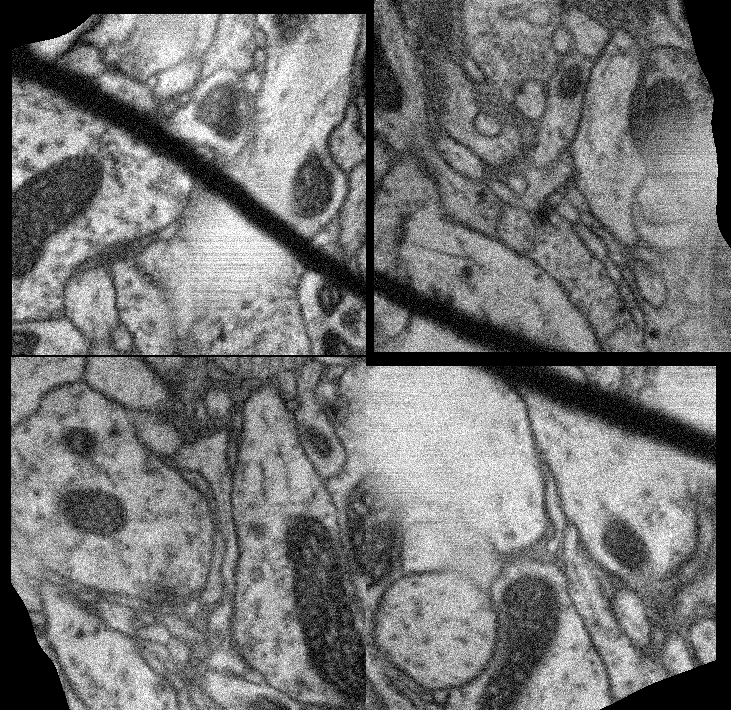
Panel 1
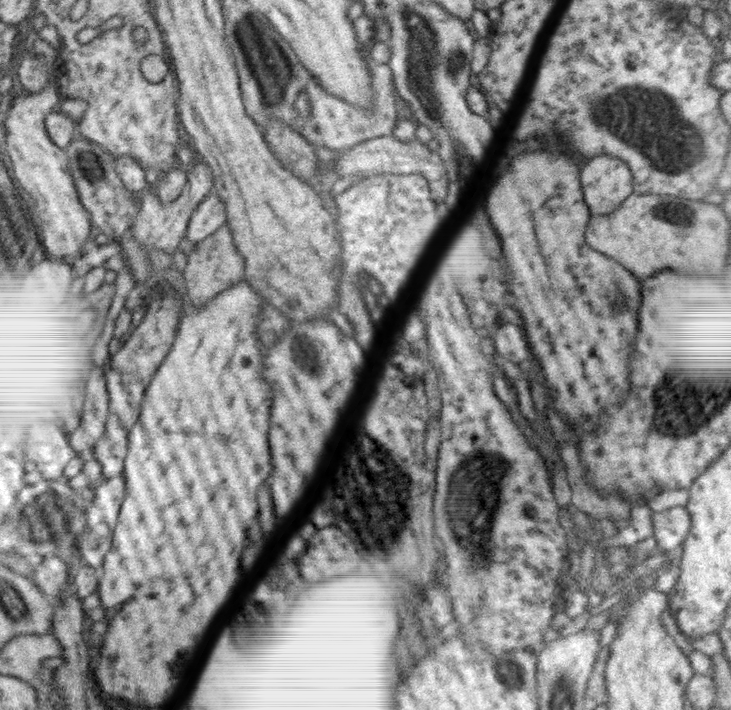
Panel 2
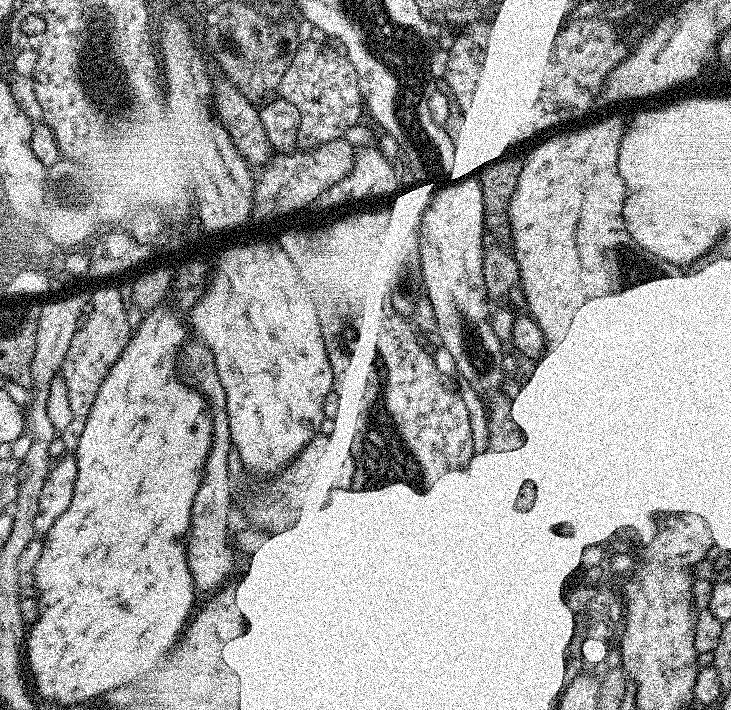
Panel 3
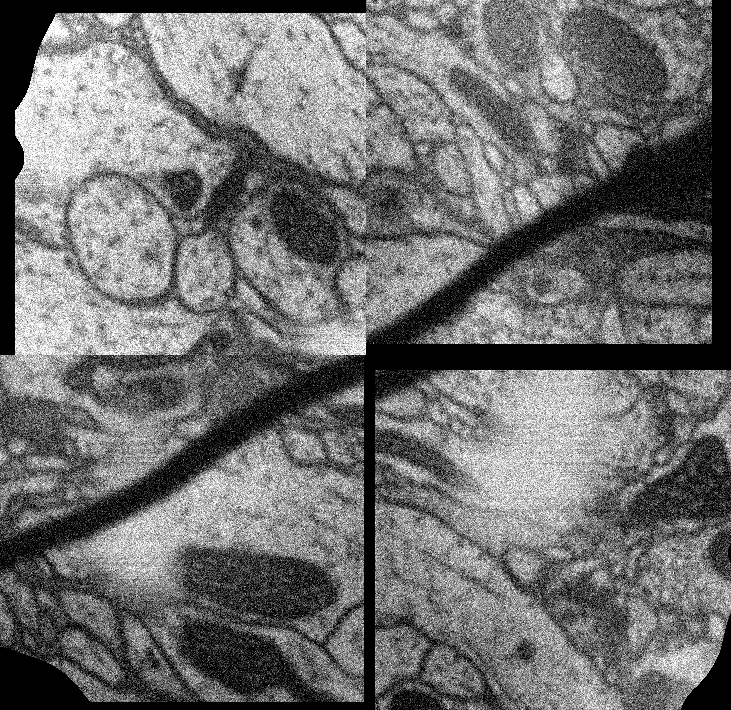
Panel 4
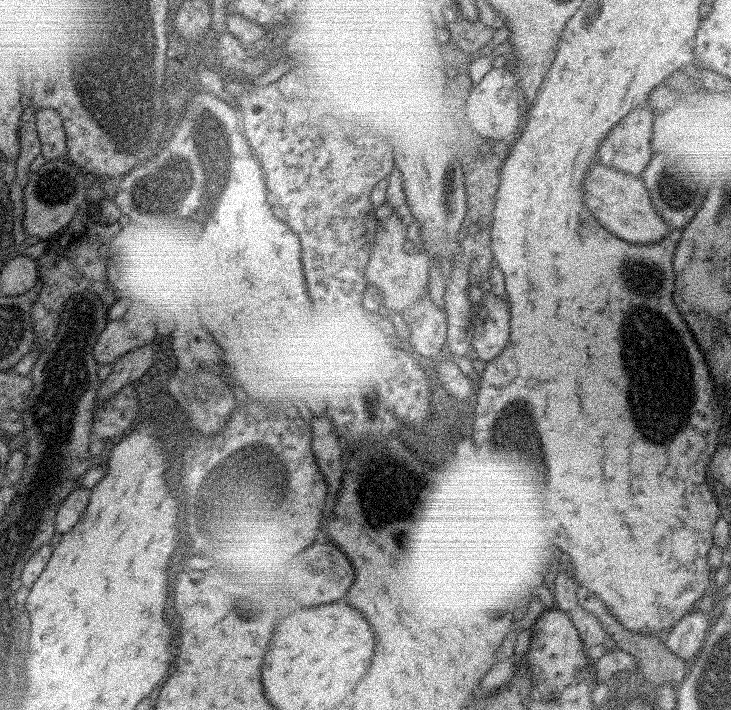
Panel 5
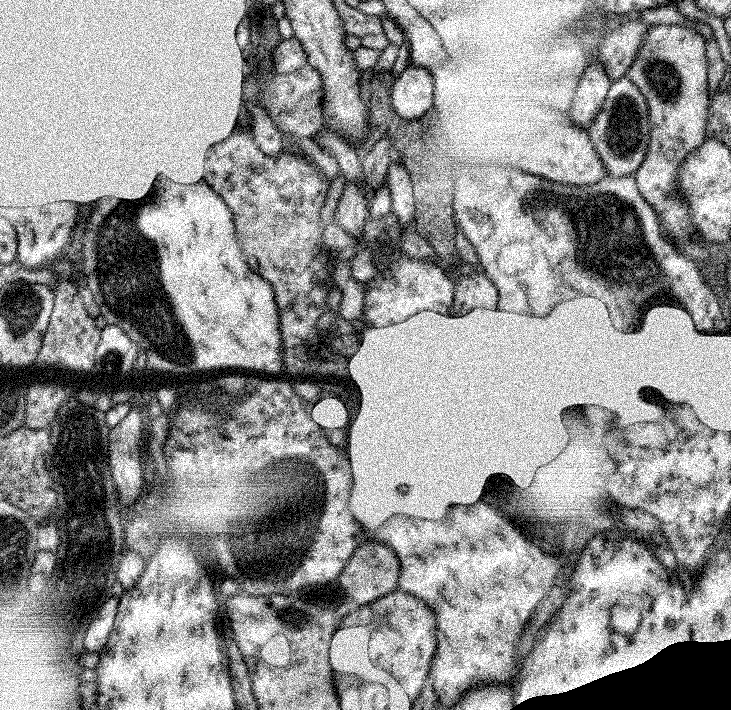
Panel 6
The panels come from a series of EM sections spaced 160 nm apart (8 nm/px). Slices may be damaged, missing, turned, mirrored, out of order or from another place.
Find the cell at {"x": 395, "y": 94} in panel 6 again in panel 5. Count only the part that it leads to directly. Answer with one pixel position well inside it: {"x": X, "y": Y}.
{"x": 493, "y": 108}

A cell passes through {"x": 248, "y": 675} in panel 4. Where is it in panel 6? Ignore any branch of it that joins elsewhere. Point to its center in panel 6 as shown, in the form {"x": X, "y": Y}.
{"x": 671, "y": 71}

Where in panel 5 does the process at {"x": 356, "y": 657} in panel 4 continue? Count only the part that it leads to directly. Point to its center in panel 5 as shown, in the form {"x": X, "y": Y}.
{"x": 620, "y": 202}

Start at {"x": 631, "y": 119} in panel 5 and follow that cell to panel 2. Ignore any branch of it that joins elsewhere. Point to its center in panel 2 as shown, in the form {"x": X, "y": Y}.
{"x": 607, "y": 182}

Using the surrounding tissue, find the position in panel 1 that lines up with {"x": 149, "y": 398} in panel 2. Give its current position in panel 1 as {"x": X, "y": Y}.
{"x": 590, "y": 338}

